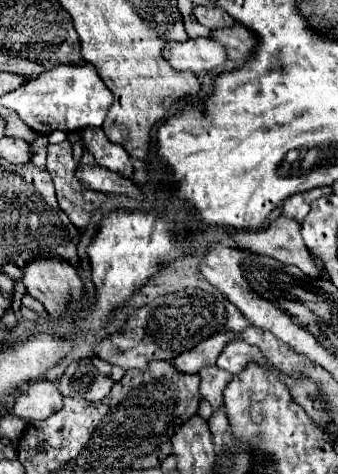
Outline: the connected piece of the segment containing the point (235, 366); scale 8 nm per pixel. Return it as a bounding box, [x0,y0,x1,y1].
[216,339,266,373]

